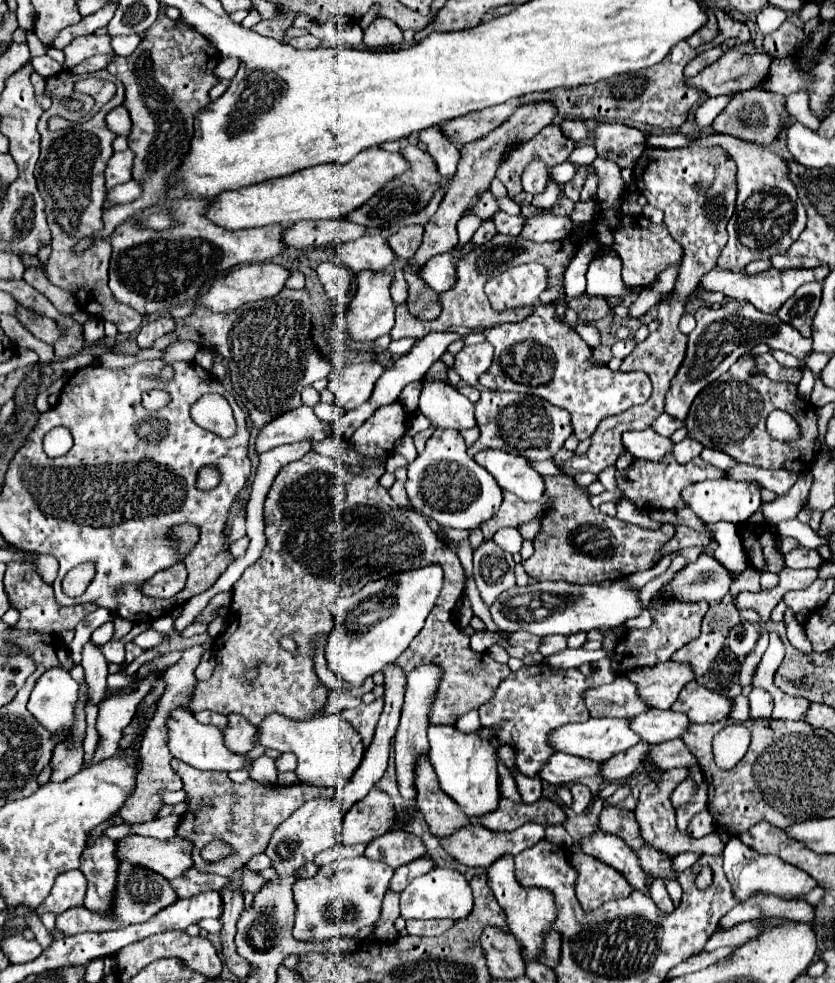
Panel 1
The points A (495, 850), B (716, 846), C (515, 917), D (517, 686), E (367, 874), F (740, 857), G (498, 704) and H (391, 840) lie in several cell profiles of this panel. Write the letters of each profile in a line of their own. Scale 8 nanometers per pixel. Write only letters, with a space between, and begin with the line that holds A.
A
B
C
D G
E
F
H

